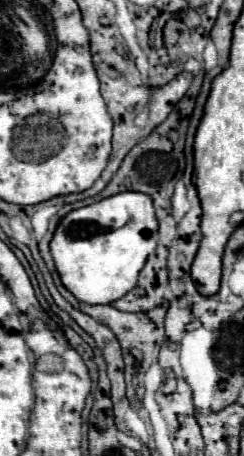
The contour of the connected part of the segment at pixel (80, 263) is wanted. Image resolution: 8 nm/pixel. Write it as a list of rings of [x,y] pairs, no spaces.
[[[121,192],[69,212],[51,240],[51,254],[63,286],[85,304],[111,304],[137,286],[137,276],[157,246],[153,202],[141,192]]]

